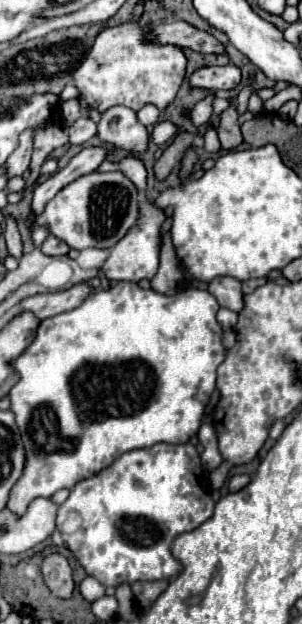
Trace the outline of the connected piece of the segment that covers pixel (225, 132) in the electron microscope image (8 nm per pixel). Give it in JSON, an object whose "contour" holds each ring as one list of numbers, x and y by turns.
{"contour":[[230,99,230,107,220,115,220,129,218,137,222,143,222,149,232,151,238,145,242,145,242,133,240,133,240,123,238,123,238,111,236,111,236,99]]}

